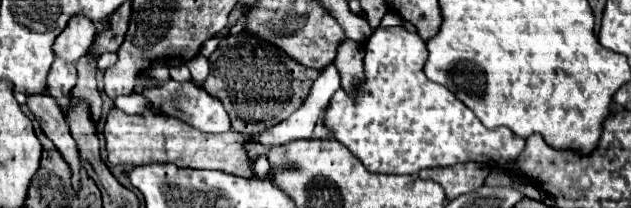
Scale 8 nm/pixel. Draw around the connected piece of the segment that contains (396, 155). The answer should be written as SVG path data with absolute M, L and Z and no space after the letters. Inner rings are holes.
M404 26L378 28L366 40L364 48L364 80L356 82L352 92L346 92L344 88L336 90L330 104L326 106L324 126L330 132L330 138L336 138L350 152L354 152L354 156L358 156L368 172L418 174L422 168L454 166L452 162L478 162L520 174L516 160L526 146L526 140L522 136L514 136L514 132L504 126L498 130L488 130L480 124L476 114L464 106L448 88L428 80L422 72L422 64L426 60L426 44L418 34L410 34Z

